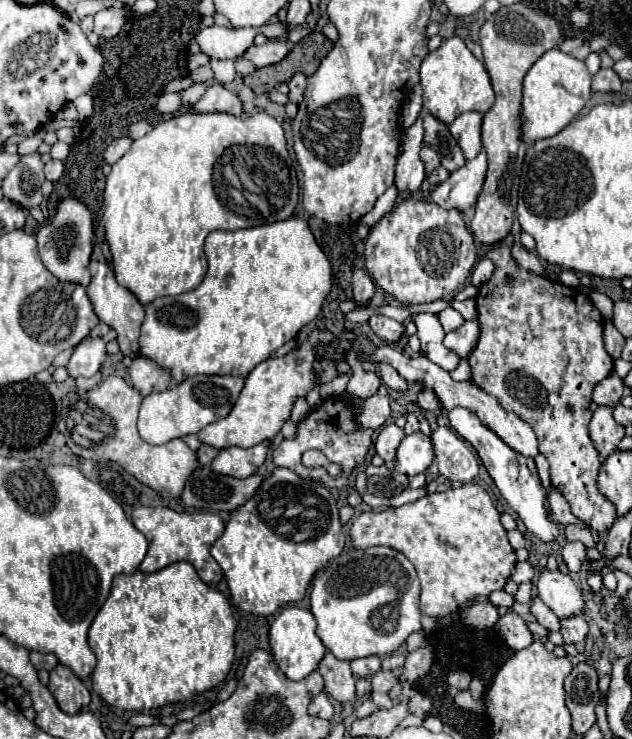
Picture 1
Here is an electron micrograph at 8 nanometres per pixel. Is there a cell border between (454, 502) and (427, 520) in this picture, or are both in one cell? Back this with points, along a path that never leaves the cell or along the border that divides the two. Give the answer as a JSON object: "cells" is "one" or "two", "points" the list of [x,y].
{"cells":"one","points":[[435,519]]}

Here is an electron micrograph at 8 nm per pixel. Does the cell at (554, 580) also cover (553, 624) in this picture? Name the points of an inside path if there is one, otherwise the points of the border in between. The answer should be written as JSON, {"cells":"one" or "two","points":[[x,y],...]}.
{"cells":"two","points":[[537,597],[560,618]]}

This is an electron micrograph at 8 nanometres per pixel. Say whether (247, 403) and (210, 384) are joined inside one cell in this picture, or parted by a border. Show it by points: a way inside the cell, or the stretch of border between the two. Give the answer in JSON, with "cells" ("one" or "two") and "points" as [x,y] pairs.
{"cells":"two","points":[[196,434],[203,427],[209,425],[209,423],[214,423],[231,412],[235,401],[237,401],[238,396],[241,394],[245,378]]}

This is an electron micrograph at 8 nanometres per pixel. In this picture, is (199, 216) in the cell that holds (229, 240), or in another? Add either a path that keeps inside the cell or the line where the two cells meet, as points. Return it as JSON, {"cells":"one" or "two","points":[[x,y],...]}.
{"cells":"two","points":[[199,286],[208,271],[207,256],[204,254],[204,242],[211,231],[234,231],[280,221]]}

